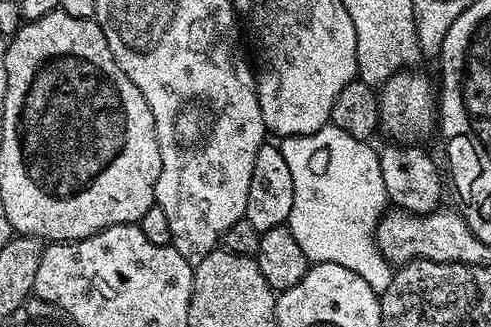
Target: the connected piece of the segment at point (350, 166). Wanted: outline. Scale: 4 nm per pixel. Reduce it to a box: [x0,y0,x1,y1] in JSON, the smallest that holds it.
[279,124,394,296]

